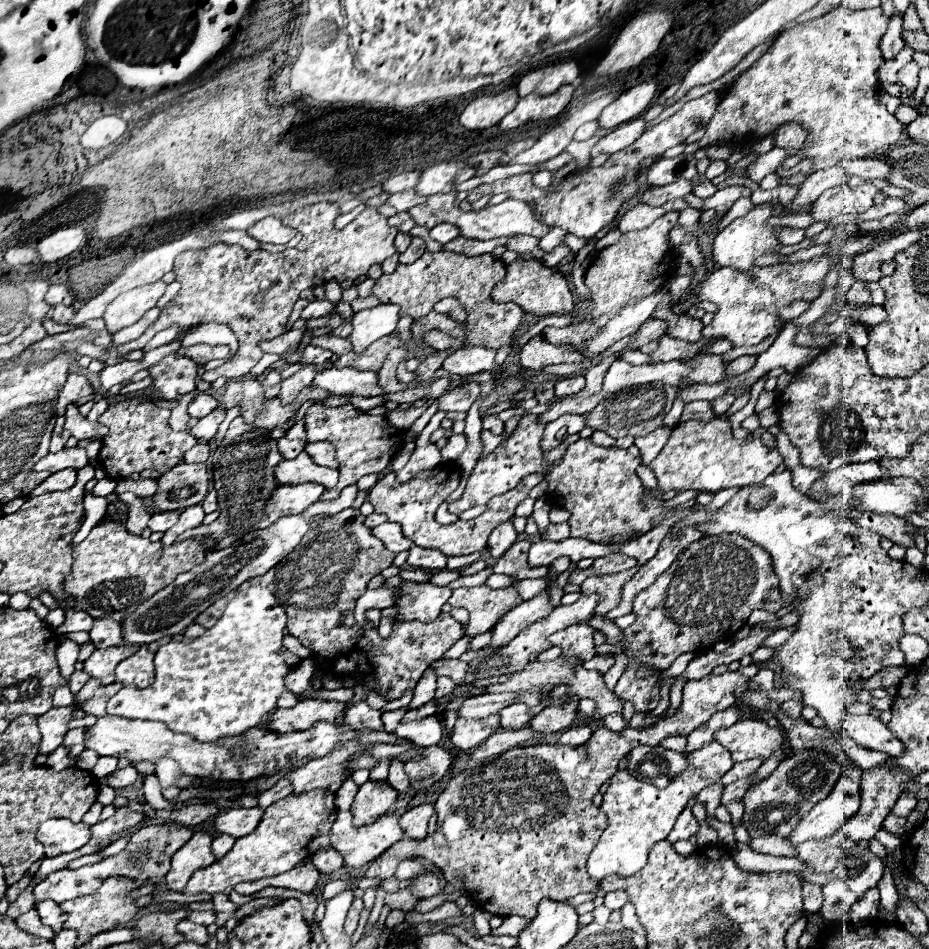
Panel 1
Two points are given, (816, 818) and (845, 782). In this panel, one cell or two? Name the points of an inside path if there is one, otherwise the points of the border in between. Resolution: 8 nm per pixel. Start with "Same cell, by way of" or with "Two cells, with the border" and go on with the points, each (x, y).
Same cell, by way of (820, 819)

